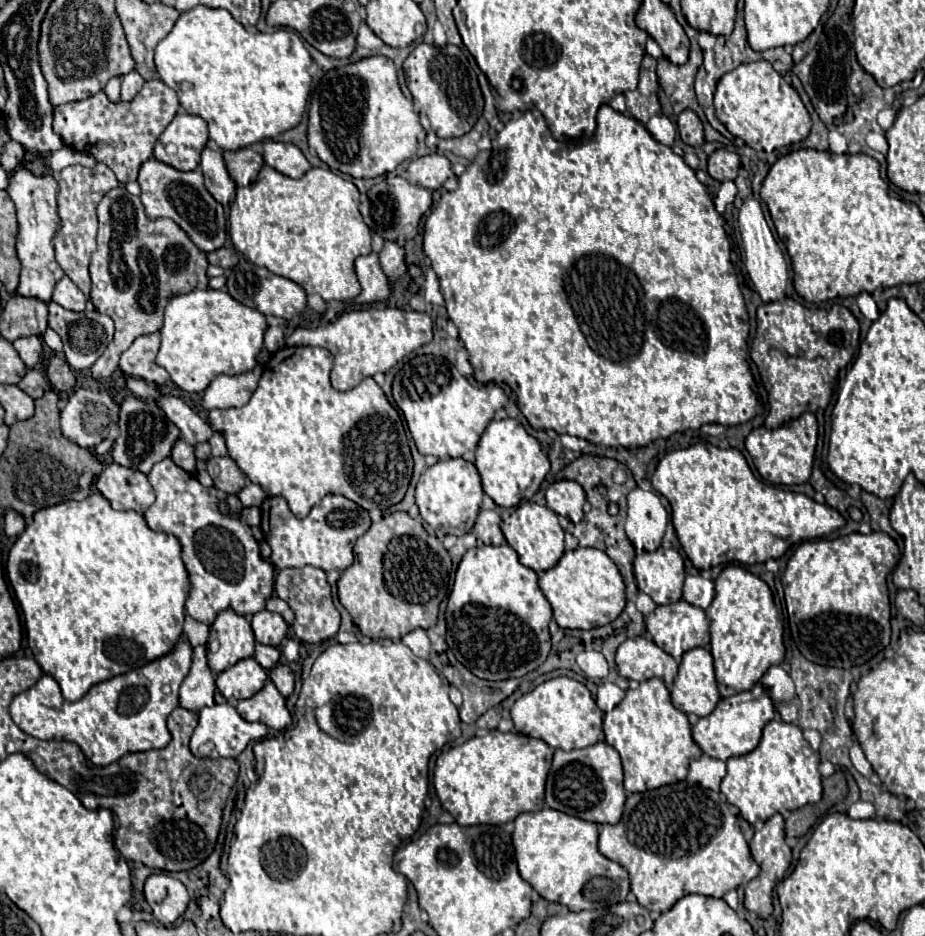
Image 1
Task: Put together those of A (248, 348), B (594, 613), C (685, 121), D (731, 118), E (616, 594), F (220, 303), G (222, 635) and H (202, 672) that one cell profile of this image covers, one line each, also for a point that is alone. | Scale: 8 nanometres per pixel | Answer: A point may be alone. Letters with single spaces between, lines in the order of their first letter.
A F
B E
C
D
G
H

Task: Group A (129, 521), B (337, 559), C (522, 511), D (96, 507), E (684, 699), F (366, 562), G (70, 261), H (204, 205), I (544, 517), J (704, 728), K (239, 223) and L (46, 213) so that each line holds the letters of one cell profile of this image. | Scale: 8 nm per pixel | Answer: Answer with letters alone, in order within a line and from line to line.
A D
B
C I
E
F
G
H
J
K
L

